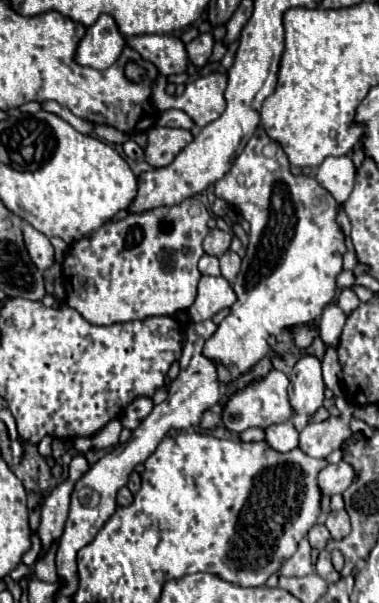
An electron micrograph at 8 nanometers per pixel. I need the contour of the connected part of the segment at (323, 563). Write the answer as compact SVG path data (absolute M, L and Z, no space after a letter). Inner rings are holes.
M326 549L320 551L318 555L318 561L316 561L316 575L320 575L326 583L336 583L340 579L340 573L332 567L332 561L330 561L330 553Z

